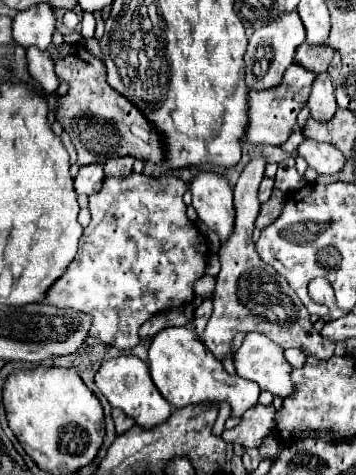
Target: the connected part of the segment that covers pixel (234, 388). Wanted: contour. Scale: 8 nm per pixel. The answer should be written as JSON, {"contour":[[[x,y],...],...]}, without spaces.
{"contour":[[[185,326],[183,328],[167,328],[167,330],[153,336],[151,346],[149,346],[149,370],[151,370],[151,378],[157,386],[157,390],[175,408],[183,408],[189,404],[201,404],[201,402],[223,402],[223,400],[227,400],[231,404],[231,410],[233,410],[231,416],[243,416],[243,412],[247,408],[251,408],[259,398],[259,386],[257,384],[251,384],[251,380],[243,380],[241,376],[229,376],[223,370],[221,362],[217,362],[213,358],[213,354],[205,348],[205,344],[199,340],[195,330],[189,330]]]}

